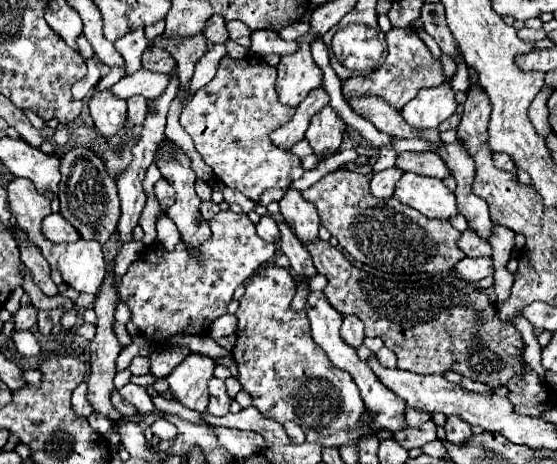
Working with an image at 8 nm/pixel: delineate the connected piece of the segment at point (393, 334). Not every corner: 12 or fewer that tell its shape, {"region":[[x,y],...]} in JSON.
{"region":[[314,239],[324,293],[414,373],[490,387],[528,367],[520,331],[454,273],[398,283]]}

